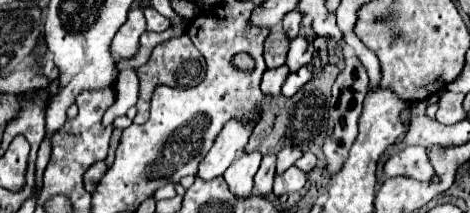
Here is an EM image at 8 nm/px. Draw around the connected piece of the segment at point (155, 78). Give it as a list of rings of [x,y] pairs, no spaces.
[[[186,34],[170,38],[162,44],[158,44],[152,50],[152,56],[148,58],[148,62],[144,66],[140,66],[136,70],[138,78],[140,78],[140,92],[138,92],[138,114],[134,118],[136,124],[144,124],[148,120],[148,110],[150,110],[150,96],[156,84],[166,84],[172,88],[192,88],[198,82],[202,82],[202,78],[206,76],[206,60],[202,58],[202,54],[196,50],[196,46],[190,42],[190,38]]]

